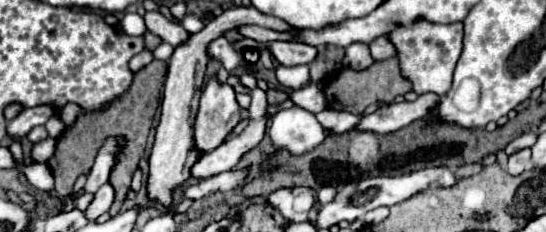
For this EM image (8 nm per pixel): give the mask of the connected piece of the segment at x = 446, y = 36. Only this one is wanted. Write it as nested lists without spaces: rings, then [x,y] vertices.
[[[414,22],[410,26],[398,26],[394,28],[388,38],[398,46],[398,60],[402,66],[402,74],[410,78],[414,92],[434,92],[438,96],[444,96],[446,90],[450,90],[452,74],[456,68],[456,62],[462,54],[462,24],[432,24],[432,22]]]

